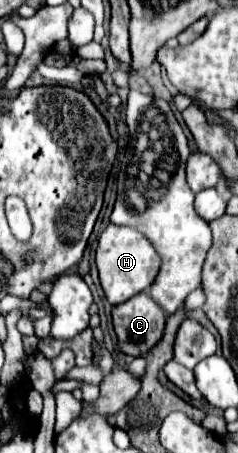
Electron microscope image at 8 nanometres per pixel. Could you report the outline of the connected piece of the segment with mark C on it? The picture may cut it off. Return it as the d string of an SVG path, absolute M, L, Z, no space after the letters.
M145 291L115 305L113 327L119 339L119 349L131 357L145 357L161 339L165 319L165 311Z

